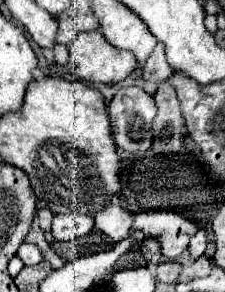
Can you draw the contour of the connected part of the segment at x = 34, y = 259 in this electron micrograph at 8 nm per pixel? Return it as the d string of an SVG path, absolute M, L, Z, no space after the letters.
M21 244L19 250L17 250L17 256L21 258L21 262L25 266L35 266L35 264L39 264L43 260L41 250L35 244Z

